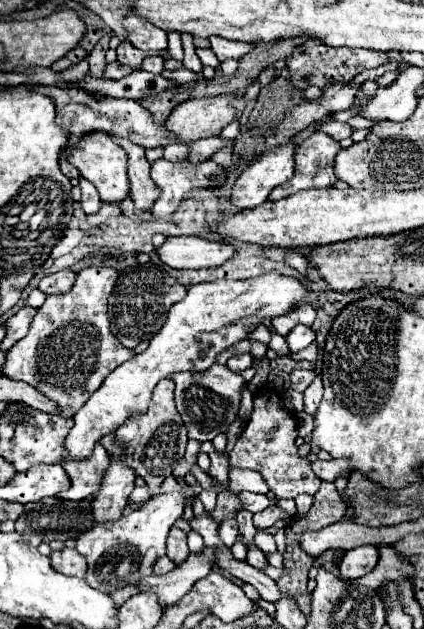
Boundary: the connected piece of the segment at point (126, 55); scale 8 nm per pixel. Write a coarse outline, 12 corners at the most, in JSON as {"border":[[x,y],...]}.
{"border":[[130,42],[116,48],[118,62],[138,70],[146,52]]}

